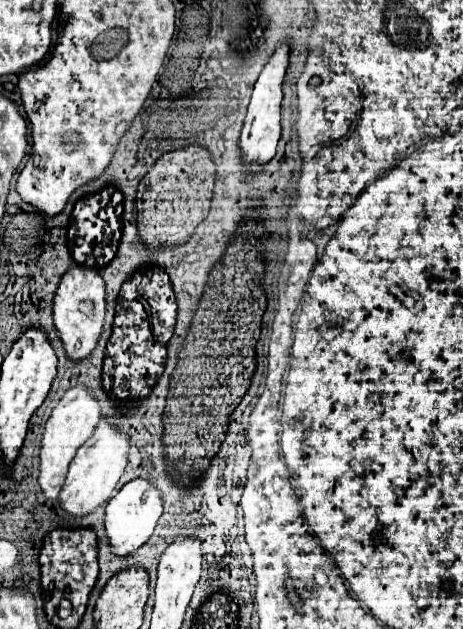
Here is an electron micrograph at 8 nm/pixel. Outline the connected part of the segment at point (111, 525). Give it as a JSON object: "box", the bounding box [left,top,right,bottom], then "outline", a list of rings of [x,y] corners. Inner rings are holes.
{"box":[106,478,162,556],"outline":[[[136,478],[128,482],[106,506],[106,534],[114,556],[130,556],[134,554],[142,544],[148,542],[148,538],[154,532],[154,526],[162,514],[162,498],[160,492],[142,478]]]}

